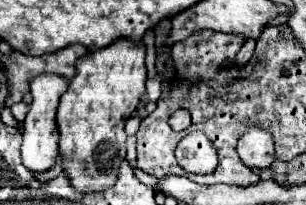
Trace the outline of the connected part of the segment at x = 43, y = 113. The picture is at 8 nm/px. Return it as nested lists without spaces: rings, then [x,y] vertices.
[[[44,74],[44,76],[36,76],[30,80],[32,104],[30,104],[28,116],[24,120],[22,162],[32,172],[48,170],[56,160],[58,138],[60,138],[60,132],[56,128],[56,108],[58,108],[58,100],[66,92],[66,88],[68,88],[68,80],[64,80],[64,76],[56,76],[56,74]]]

